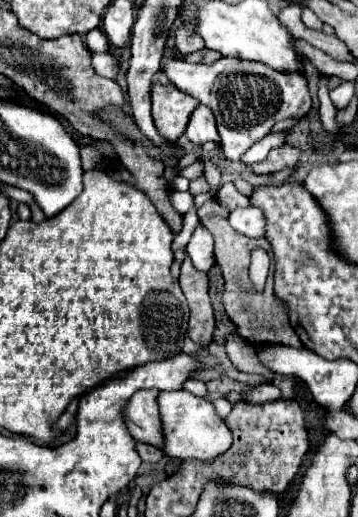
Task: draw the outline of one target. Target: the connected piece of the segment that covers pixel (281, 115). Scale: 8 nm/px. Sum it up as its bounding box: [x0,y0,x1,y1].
[163,56,311,160]

